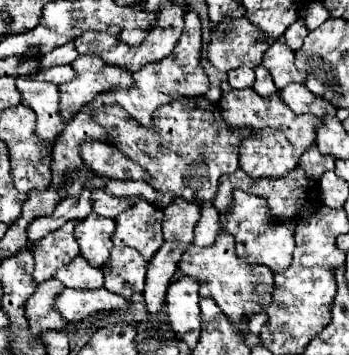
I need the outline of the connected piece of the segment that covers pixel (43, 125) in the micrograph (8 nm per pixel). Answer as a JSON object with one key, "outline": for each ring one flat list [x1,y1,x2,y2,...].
{"outline":[[17,77,17,89,23,97,23,105,37,113,35,135,39,141,55,143,63,133,63,119,59,115,59,89,53,83,33,81,29,77]]}

